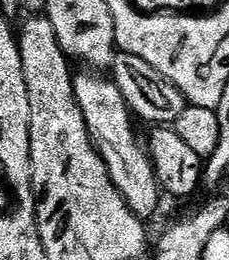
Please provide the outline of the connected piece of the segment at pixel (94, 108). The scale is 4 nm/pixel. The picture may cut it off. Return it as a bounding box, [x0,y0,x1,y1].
[75,71,161,219]

